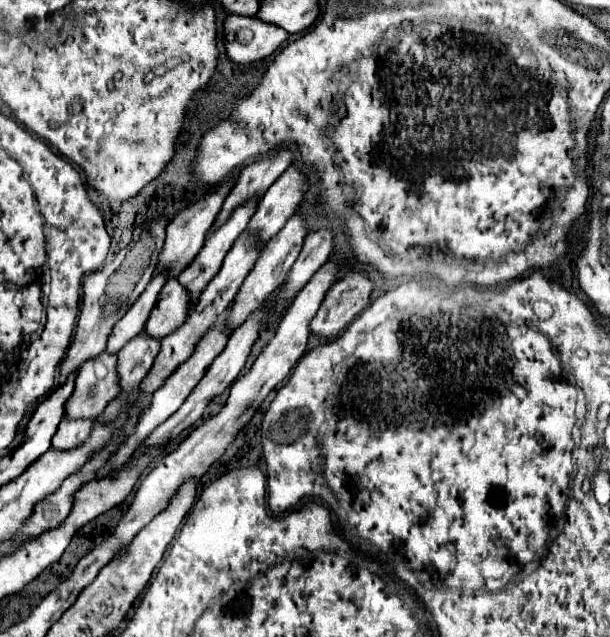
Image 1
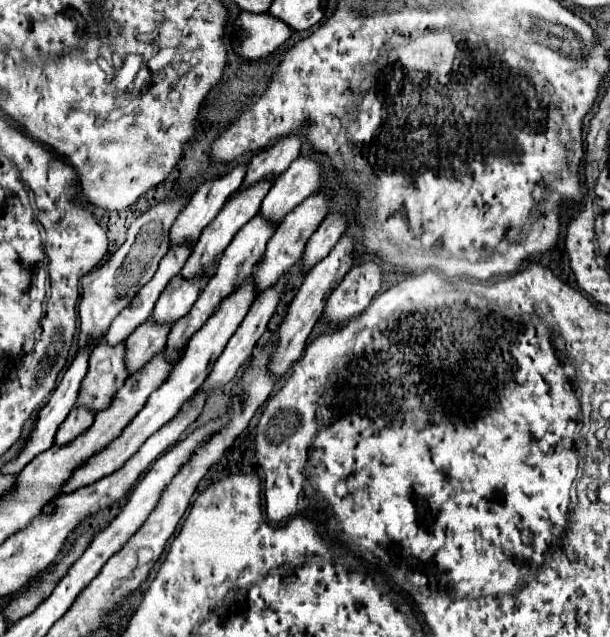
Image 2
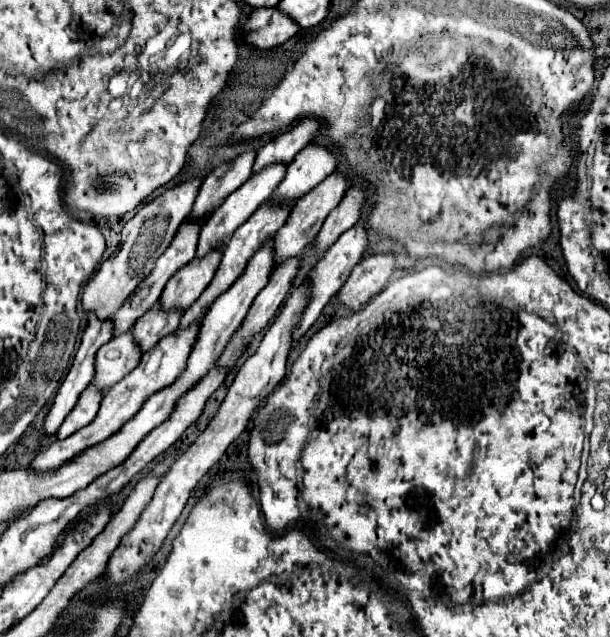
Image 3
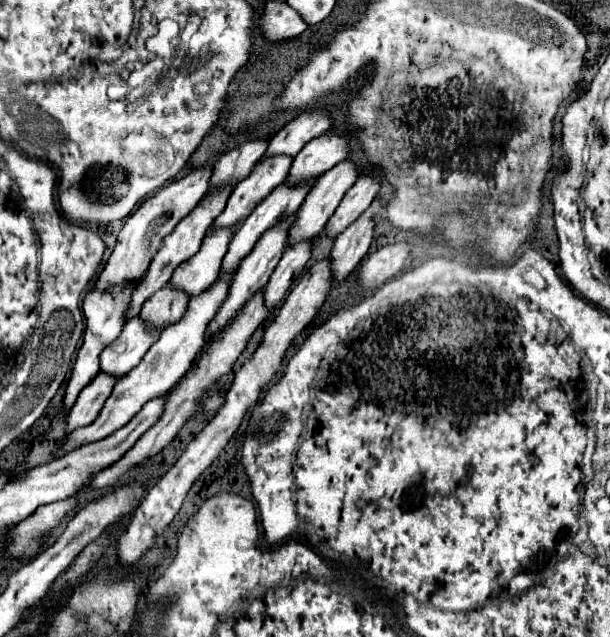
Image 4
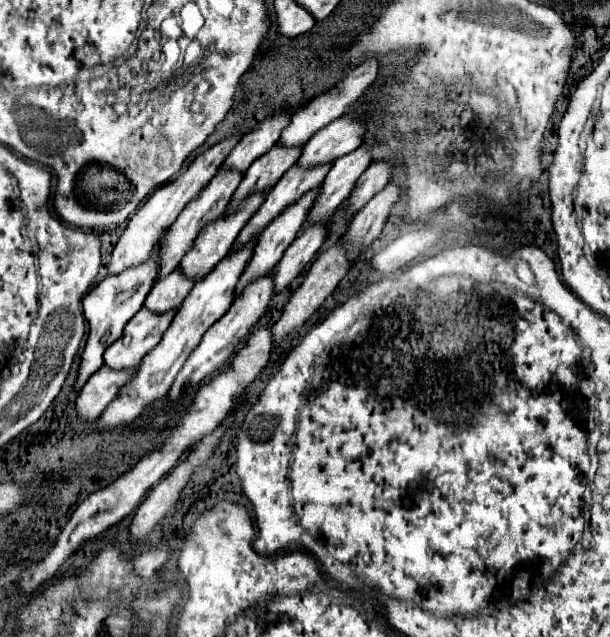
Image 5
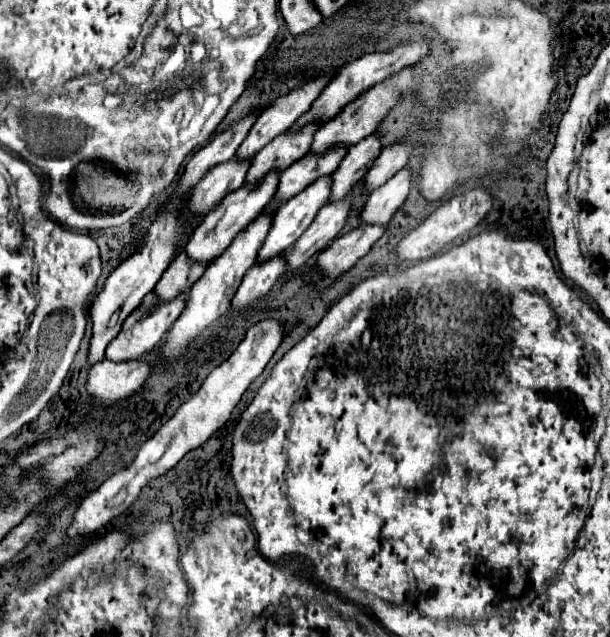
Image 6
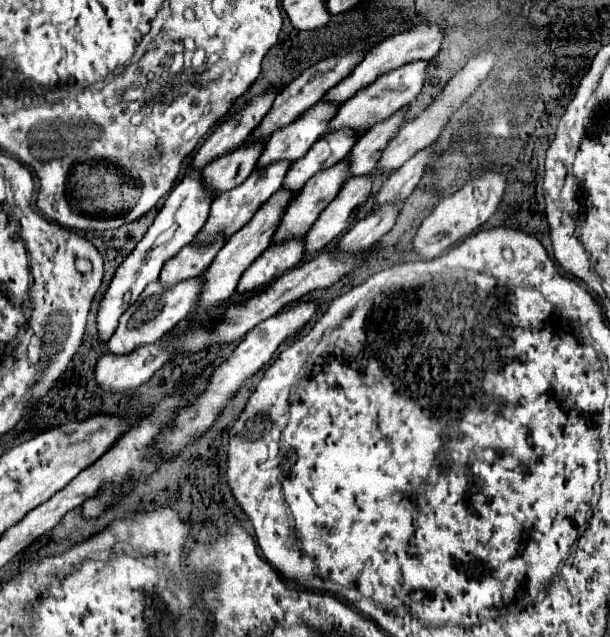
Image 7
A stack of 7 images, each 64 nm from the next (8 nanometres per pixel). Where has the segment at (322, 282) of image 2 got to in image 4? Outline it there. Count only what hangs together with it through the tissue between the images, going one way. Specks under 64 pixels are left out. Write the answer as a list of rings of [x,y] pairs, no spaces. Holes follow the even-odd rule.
[[[374,198],[368,210],[360,214],[356,222],[352,222],[342,234],[338,234],[332,248],[332,274],[334,282],[342,282],[368,254],[368,248],[374,238],[374,226],[380,210],[384,208],[382,198]]]

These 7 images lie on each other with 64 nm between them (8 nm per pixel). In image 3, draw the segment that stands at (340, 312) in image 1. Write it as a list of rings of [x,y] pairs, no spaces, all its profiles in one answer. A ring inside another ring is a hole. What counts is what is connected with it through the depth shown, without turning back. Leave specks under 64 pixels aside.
[[[372,254],[360,260],[352,274],[348,276],[346,284],[338,290],[338,300],[346,304],[350,310],[360,310],[374,294],[378,294],[384,284],[388,282],[390,274],[396,268],[396,254]]]

